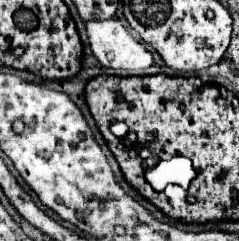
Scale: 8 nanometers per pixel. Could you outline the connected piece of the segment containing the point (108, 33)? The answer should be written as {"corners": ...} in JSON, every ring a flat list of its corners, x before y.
{"corners":[[117,18,87,22,87,34,93,56,105,68,139,74,153,64,151,52,137,42]]}

